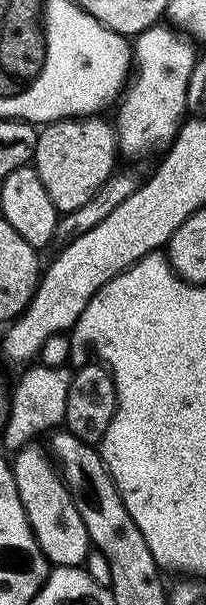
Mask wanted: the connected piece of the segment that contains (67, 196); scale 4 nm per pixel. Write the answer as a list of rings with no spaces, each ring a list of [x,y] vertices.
[[[94,115],[51,121],[38,132],[33,142],[31,164],[43,187],[47,187],[47,195],[51,195],[51,203],[55,203],[58,214],[83,207],[118,168],[117,130],[112,120],[104,121],[103,118]]]

